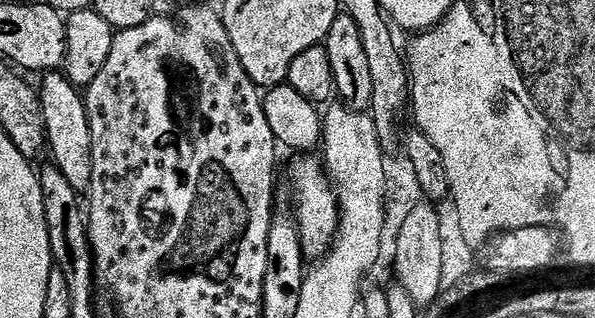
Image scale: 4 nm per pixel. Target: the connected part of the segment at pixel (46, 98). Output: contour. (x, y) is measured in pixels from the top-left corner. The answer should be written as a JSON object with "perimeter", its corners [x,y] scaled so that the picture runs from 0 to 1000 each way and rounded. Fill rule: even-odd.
{"perimeter":[[[89,220],[72,230],[69,264],[64,264],[67,330],[77,396],[81,437],[79,475],[87,478],[86,513],[104,550],[111,572],[124,585],[124,597],[136,610],[146,607],[155,588],[158,509],[155,506],[155,425],[151,421],[151,371],[141,330],[136,280],[119,264],[106,223]]]}

